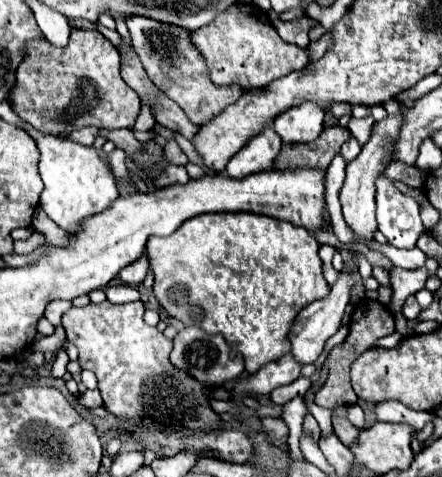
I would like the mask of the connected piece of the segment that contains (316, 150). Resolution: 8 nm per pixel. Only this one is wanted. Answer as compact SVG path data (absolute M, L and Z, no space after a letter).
M331 126L321 132L321 136L309 144L283 144L279 156L275 158L275 170L287 170L295 166L313 166L327 170L341 144L347 140L349 132L341 126Z

